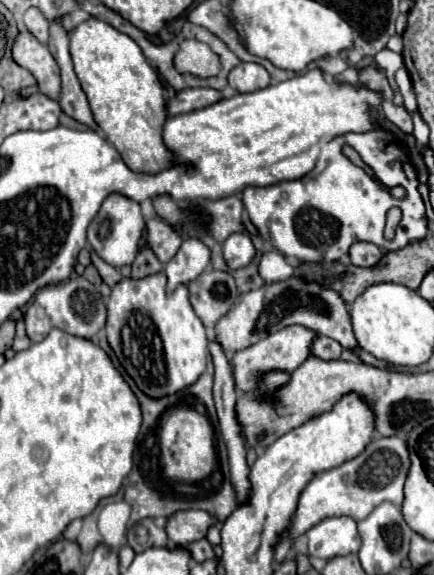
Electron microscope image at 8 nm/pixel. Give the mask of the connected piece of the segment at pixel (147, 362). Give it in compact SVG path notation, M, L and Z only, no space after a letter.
M156 272L140 280L122 278L112 288L106 308L108 342L120 364L146 394L174 394L196 382L204 372L208 338L204 324L192 310L186 286L178 286L172 294L168 294L164 272Z

